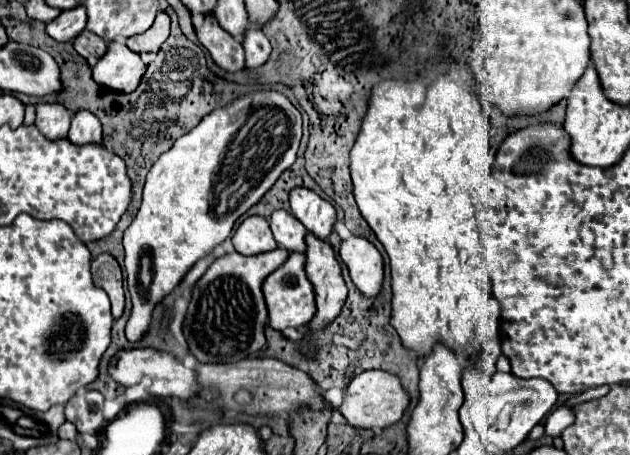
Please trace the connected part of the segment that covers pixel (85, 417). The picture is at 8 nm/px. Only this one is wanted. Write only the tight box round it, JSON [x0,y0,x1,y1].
[65,390,103,432]

